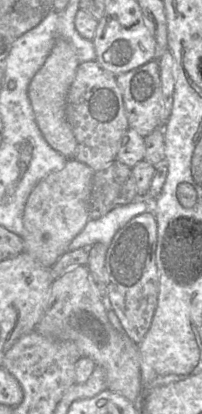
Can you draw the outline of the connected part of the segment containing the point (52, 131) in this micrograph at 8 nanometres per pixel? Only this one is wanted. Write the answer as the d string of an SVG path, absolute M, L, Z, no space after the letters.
M58 39L28 87L35 120L44 139L66 159L74 158L77 148L76 139L66 118L66 99L80 63L73 47L67 41Z

